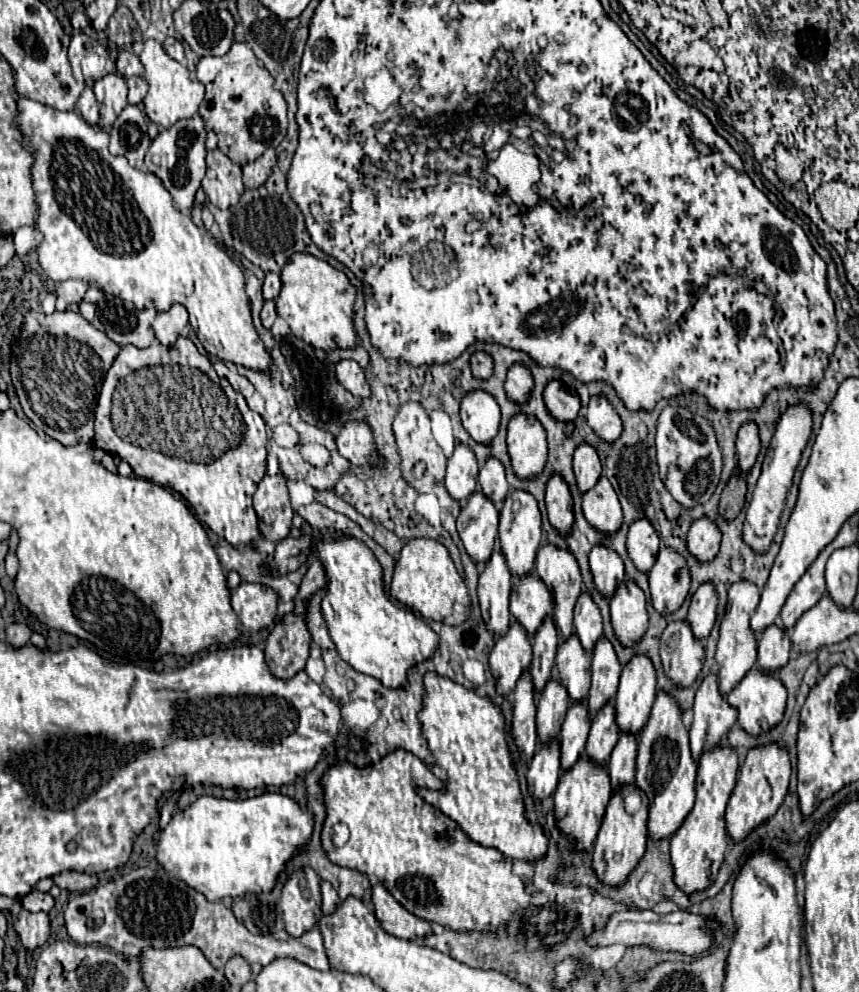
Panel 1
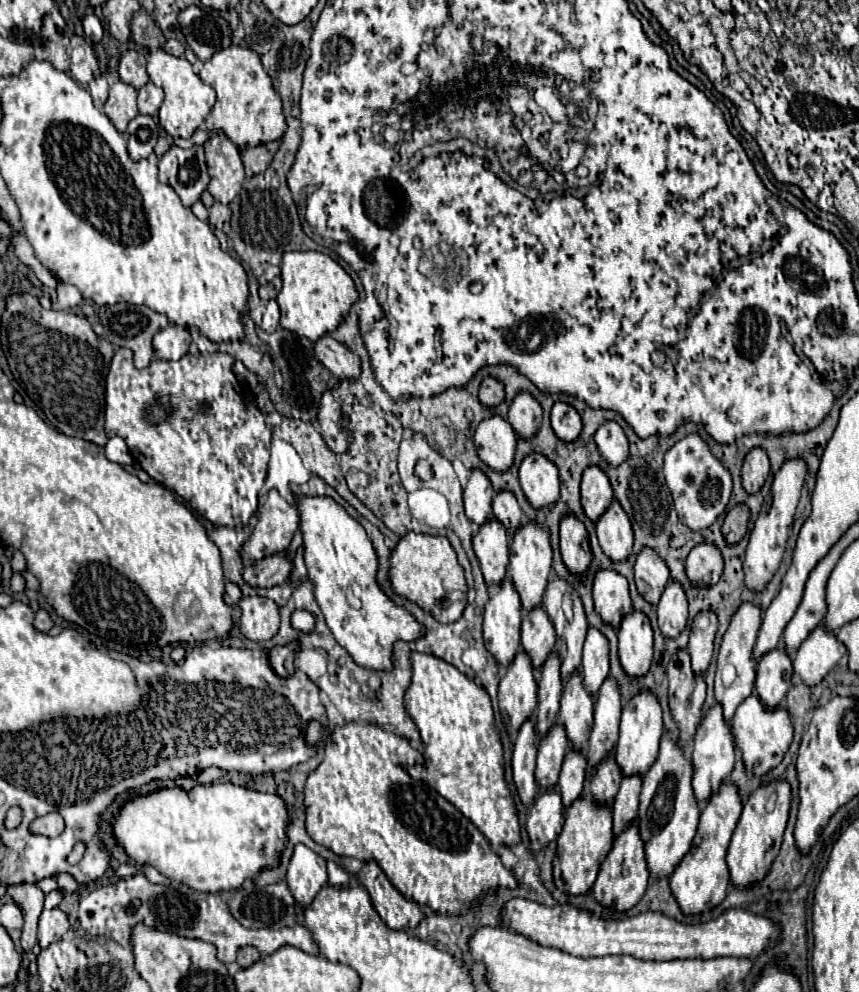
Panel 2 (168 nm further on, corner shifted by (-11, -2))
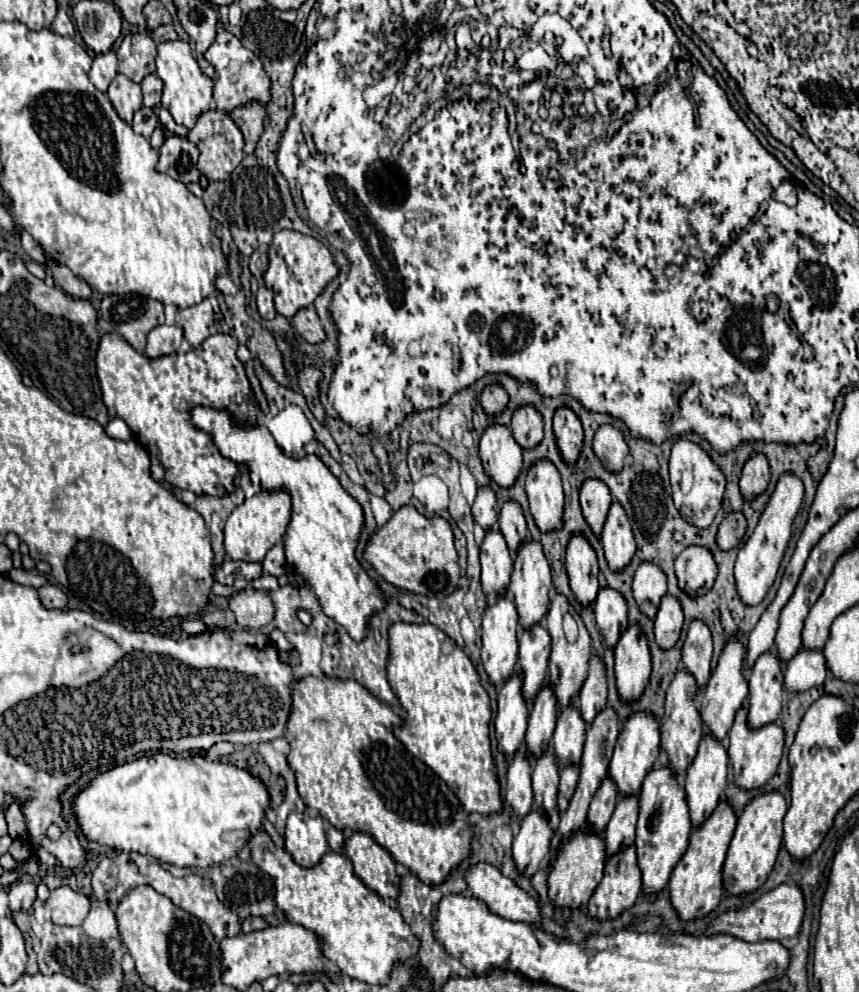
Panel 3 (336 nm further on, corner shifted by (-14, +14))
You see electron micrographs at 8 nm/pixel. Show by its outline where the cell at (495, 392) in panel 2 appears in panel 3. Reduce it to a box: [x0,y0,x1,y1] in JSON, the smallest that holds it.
[480,384,508,414]

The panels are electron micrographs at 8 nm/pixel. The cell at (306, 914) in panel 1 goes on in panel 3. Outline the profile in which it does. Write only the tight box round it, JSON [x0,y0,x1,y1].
[286,814,328,868]

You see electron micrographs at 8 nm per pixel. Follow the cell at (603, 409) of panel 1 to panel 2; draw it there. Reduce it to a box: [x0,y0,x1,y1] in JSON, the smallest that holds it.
[595,422,629,466]

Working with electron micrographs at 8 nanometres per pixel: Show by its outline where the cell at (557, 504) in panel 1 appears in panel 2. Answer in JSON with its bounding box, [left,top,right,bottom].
[561,516,593,576]

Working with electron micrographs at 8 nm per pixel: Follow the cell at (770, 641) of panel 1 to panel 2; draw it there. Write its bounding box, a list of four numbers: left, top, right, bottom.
[755,648,793,710]

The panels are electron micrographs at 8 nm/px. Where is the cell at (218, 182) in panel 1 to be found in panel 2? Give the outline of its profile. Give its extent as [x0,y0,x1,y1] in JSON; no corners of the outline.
[203,132,245,204]

